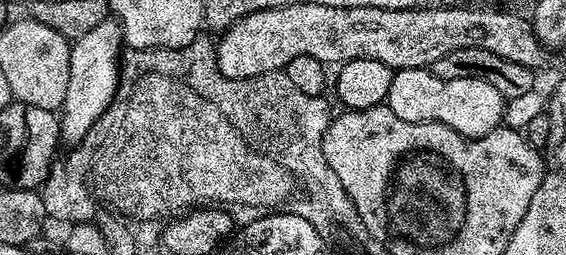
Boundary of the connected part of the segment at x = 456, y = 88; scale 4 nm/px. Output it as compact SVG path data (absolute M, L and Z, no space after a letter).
M402 68L392 73L386 106L406 122L433 120L458 130L463 136L485 136L501 127L506 97L490 82L478 78L443 80L426 68Z

